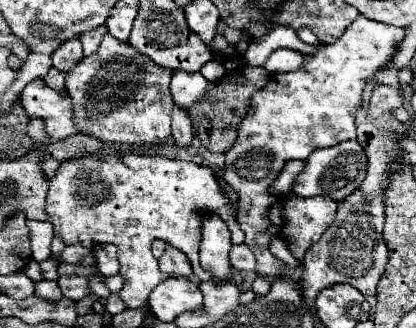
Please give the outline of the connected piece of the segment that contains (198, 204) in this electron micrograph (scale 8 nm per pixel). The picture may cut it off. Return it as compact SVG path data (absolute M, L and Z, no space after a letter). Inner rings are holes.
M125 154L125 156L81 156L81 158L71 158L65 160L55 176L49 180L49 190L47 190L47 220L55 228L55 236L59 236L67 246L71 244L83 244L85 248L91 248L93 244L115 244L117 246L117 258L121 264L121 274L127 278L121 298L125 300L127 308L141 308L149 292L165 279L165 275L156 267L153 261L151 244L153 240L163 240L175 248L179 248L183 254L187 254L193 272L199 280L209 280L209 272L199 268L197 254L199 254L199 240L201 240L201 214L203 212L213 212L219 214L225 224L231 230L231 236L245 236L235 220L235 210L237 204L229 202L219 184L217 178L213 176L213 170L207 166L199 166L195 162L185 162L185 160L171 160L161 154L151 154L151 156L139 156L139 154Z

